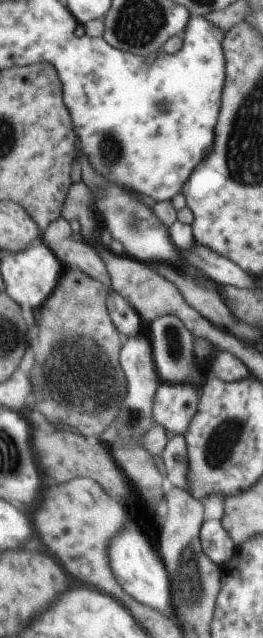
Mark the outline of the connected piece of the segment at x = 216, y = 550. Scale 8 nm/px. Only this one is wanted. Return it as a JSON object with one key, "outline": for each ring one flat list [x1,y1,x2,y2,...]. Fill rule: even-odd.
{"outline":[[219,520,202,522,198,538,203,553,218,567,229,561,235,552,235,545]]}

